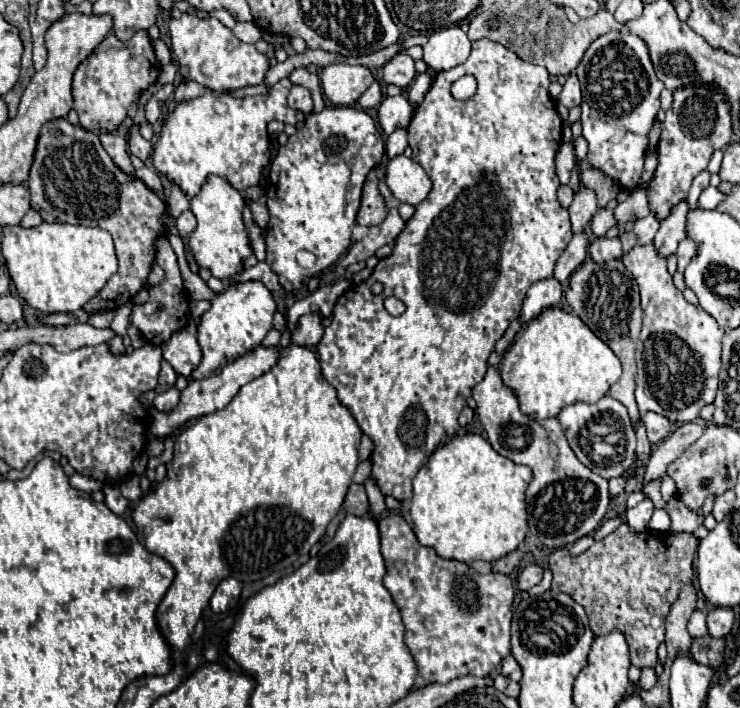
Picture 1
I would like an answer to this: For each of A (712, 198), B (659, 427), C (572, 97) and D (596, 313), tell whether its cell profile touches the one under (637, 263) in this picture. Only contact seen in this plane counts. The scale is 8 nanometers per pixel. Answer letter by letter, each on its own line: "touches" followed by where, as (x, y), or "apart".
A: apart
B: touches (660, 415)
C: apart
D: touches (638, 334)

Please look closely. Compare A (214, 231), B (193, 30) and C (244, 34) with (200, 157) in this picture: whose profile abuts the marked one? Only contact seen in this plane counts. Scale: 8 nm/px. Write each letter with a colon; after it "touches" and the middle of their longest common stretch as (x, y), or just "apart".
A: touches (223, 178)
B: touches (219, 91)
C: apart

